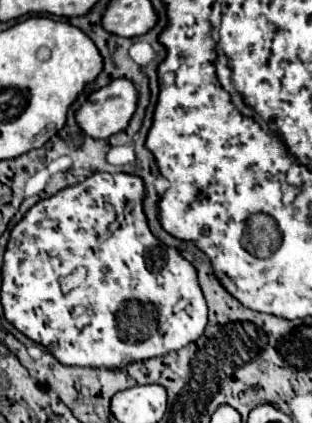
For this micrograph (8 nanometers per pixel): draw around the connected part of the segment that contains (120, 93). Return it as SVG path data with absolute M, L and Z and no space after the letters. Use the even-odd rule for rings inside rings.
M115 79L107 87L89 95L77 111L77 123L83 133L93 139L109 139L127 129L135 109L139 91L133 81Z

